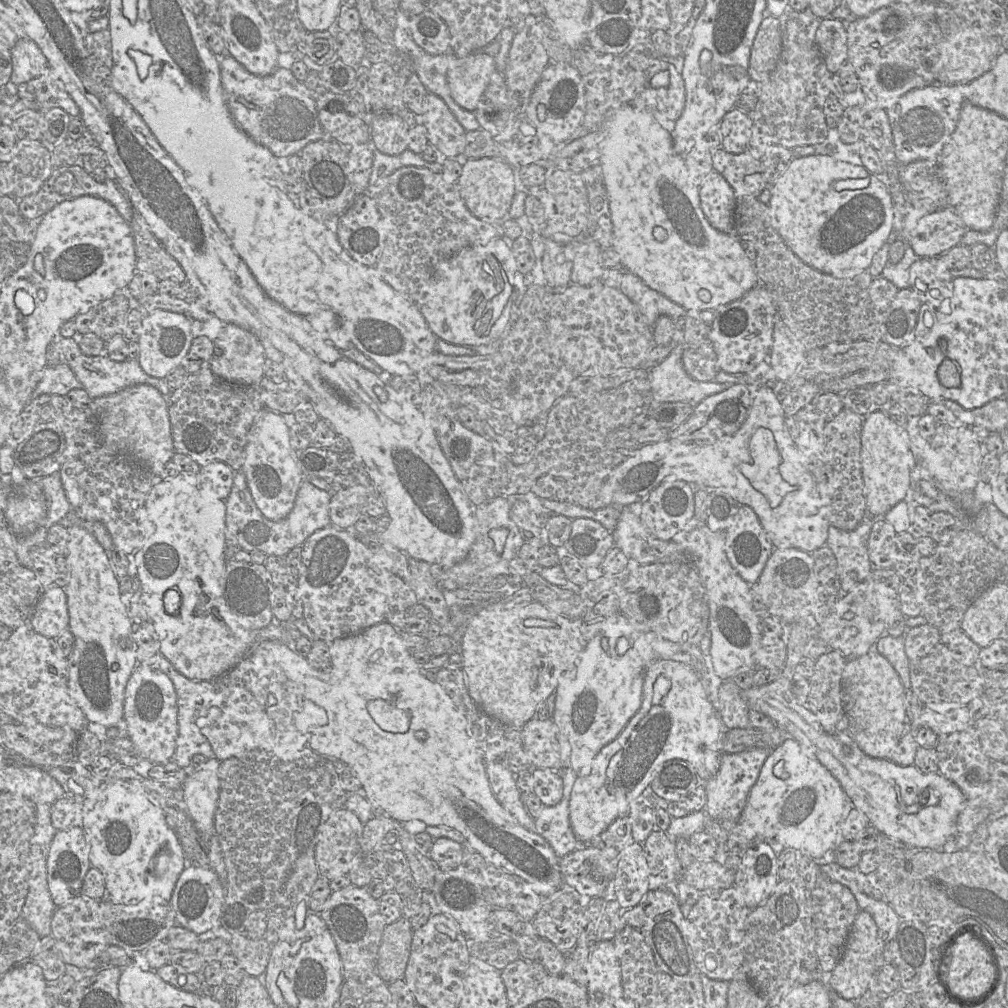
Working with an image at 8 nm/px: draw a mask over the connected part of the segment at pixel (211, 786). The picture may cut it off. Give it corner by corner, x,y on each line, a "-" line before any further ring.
215,757
188,771
182,783
184,801
198,833
207,839
214,834
214,815
219,799
219,765

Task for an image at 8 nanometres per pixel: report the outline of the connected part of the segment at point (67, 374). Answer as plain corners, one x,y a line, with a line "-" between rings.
67,363
46,366
41,380
37,383
29,402
42,394
66,396
72,389
83,388

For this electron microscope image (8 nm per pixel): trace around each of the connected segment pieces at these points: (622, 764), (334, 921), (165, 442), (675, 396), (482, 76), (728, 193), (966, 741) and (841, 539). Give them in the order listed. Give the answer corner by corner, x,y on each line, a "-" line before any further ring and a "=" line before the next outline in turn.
671,659
651,663
644,675
639,710
621,733
592,759
589,774
577,776
574,782
569,799
569,814
573,832
579,842
583,845
590,844
615,819
627,815
631,803
642,796
667,761
679,759
687,762
695,769
702,782
714,777
723,755
725,730
718,711
708,700
702,681
691,665
=
349,884
337,891
332,891
323,909
318,914
326,923
334,938
342,962
344,979
358,978
374,972
376,970
378,949
386,927
379,911
379,900
373,898
366,887
357,887
=
132,383
122,391
93,399
91,413
102,441
127,455
159,477
175,453
168,413
168,400
151,384
=
677,345
661,363
648,370
654,403
686,402
695,407
705,398
718,394
728,387
729,384
718,383
714,380
703,382
690,377
682,363
682,354
685,346
=
497,39
488,41
480,48
470,52
430,53
446,55
446,74
449,84
449,92
455,102
460,106
472,110
484,96
490,83
492,73
496,69
=
710,171
698,186
698,205
705,219
717,230
733,230
735,195
727,181
=
968,725
964,730
939,736
936,745
938,772
957,785
967,798
980,798
990,789
990,764
992,760
983,752
976,728
=
866,516
851,531
829,525
826,545
837,560
838,578
844,592
865,581
873,570
868,553
868,538
874,518

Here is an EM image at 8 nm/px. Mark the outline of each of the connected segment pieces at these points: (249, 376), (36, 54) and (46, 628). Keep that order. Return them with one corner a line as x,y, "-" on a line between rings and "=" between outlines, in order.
225,323
213,343
214,353
209,368
216,376
236,385
256,385
264,377
267,358
261,342
252,331
236,324
=
28,37
22,38
12,46
12,75
10,86
20,87
28,80
49,72
49,63
41,49
=
50,586
43,590
29,625
36,633
55,639
69,629
67,595
63,587

